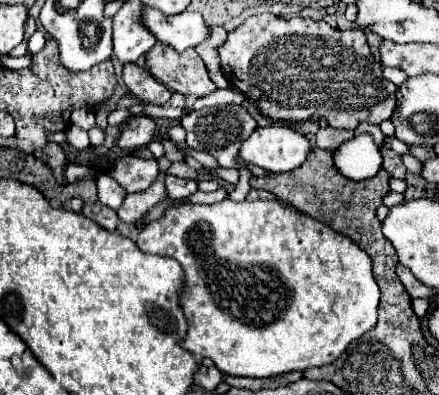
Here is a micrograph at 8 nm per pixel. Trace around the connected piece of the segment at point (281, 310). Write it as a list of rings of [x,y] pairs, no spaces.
[[[224,199],[222,203],[216,205],[192,205],[184,203],[180,207],[170,207],[164,211],[160,219],[150,221],[144,225],[144,229],[138,235],[136,243],[142,251],[154,253],[154,255],[164,255],[164,257],[176,257],[176,261],[184,269],[186,277],[186,291],[180,299],[184,315],[188,319],[188,333],[186,339],[182,341],[182,347],[194,355],[208,357],[216,363],[216,367],[226,373],[226,375],[236,375],[236,377],[274,377],[280,373],[290,373],[290,371],[304,371],[308,367],[320,367],[336,361],[342,351],[362,333],[370,331],[376,325],[376,309],[378,309],[378,299],[380,299],[380,289],[378,283],[374,281],[372,275],[372,261],[366,251],[362,251],[350,237],[336,233],[334,229],[328,229],[328,225],[312,219],[310,215],[304,215],[292,207],[280,205],[278,201],[230,201]]]

